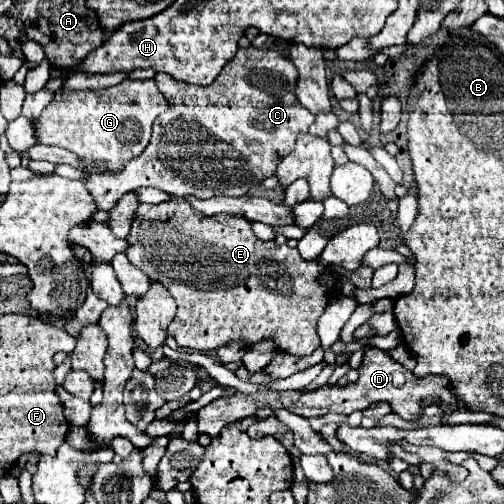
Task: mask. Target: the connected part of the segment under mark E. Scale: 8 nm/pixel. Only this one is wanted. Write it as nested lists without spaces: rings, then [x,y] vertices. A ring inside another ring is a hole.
[[[171,198],[163,204],[139,204],[135,224],[131,226],[131,234],[127,238],[129,262],[135,262],[151,280],[159,280],[177,302],[177,316],[173,324],[169,324],[169,334],[177,340],[177,344],[181,348],[193,348],[207,354],[233,340],[241,340],[245,348],[251,348],[261,340],[271,340],[281,352],[299,358],[313,354],[313,350],[321,346],[317,320],[335,298],[335,290],[319,282],[325,266],[321,266],[319,260],[303,260],[299,250],[289,248],[287,244],[277,246],[275,240],[259,240],[251,228],[251,222],[239,214],[205,216],[177,204],[189,202],[183,198]],[[177,238],[199,242],[199,250],[191,250],[189,254],[181,254],[177,258],[167,258],[165,252],[169,252],[169,244]]]

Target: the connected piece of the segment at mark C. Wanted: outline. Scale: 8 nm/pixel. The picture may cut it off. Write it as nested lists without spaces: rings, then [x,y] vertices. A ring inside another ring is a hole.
[[[239,48],[231,64],[223,68],[217,80],[203,88],[193,84],[179,84],[177,80],[169,80],[169,76],[157,74],[155,82],[161,94],[167,98],[171,108],[157,116],[153,124],[151,144],[145,148],[141,156],[131,160],[119,176],[107,174],[91,174],[85,182],[87,190],[99,200],[99,208],[109,212],[115,208],[119,198],[137,188],[159,188],[171,196],[195,196],[201,200],[213,196],[243,196],[249,190],[261,186],[261,182],[275,174],[277,164],[283,156],[287,156],[299,132],[309,132],[309,126],[315,122],[315,116],[301,106],[295,96],[297,86],[297,68],[287,56],[279,50],[263,50],[263,48]]]

